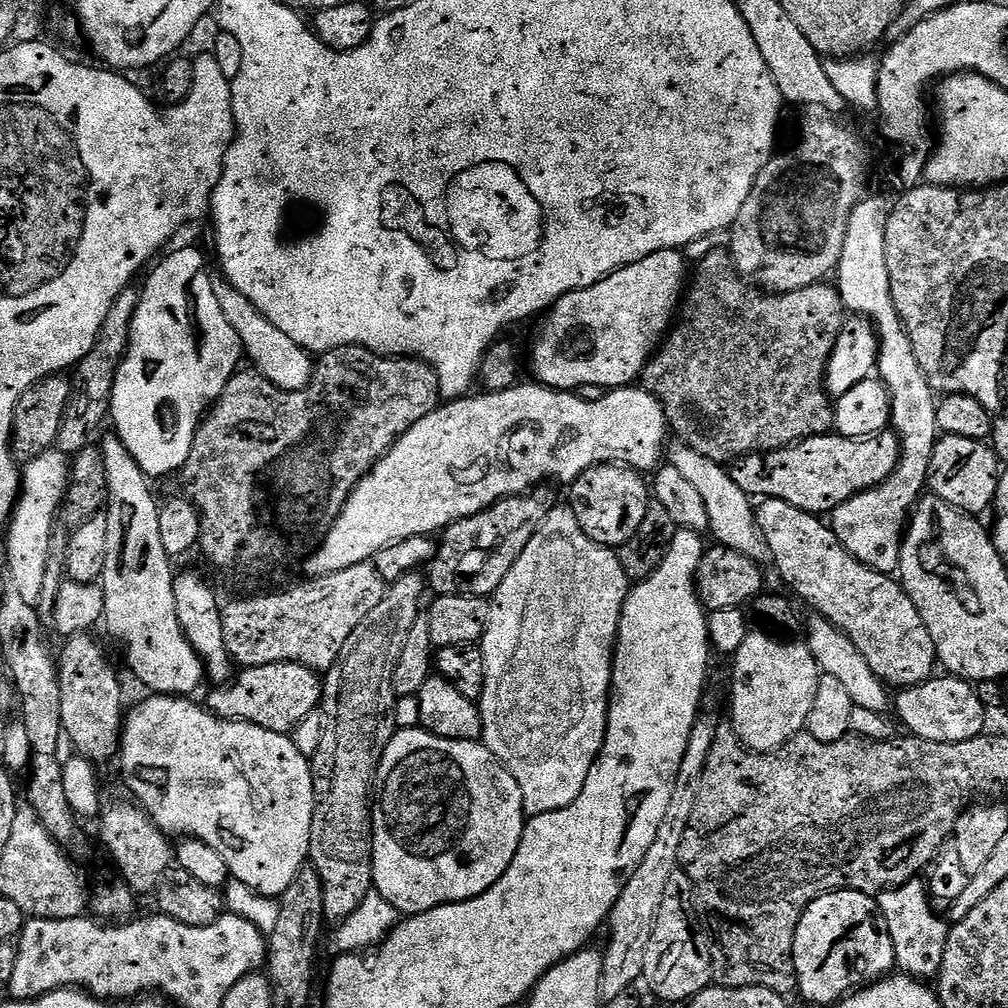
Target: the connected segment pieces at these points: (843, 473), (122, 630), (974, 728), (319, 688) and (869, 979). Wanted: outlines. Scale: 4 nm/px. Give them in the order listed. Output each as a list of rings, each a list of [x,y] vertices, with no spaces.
[[[885,430],[879,432],[877,436],[864,436],[860,440],[846,438],[839,434],[811,436],[798,441],[797,444],[791,444],[789,448],[779,448],[773,452],[756,452],[752,456],[733,460],[730,471],[738,490],[745,492],[749,498],[781,500],[790,502],[790,506],[798,506],[798,510],[828,514],[842,502],[857,496],[859,492],[865,492],[886,482],[886,478],[890,478],[890,474],[896,469],[899,461],[900,437],[895,431]]]
[[[112,434],[109,435],[108,444],[106,443],[106,482],[108,483],[108,502],[106,505],[106,515],[108,521],[106,522],[106,566],[104,567],[104,575],[102,577],[102,587],[104,589],[104,619],[103,623],[108,624],[108,632],[117,640],[118,643],[124,647],[124,656],[128,659],[128,668],[145,684],[152,694],[159,694],[161,696],[183,696],[185,698],[193,695],[192,691],[199,686],[200,683],[205,683],[206,673],[204,671],[204,664],[200,660],[200,655],[195,652],[190,646],[190,642],[186,638],[186,634],[180,625],[178,618],[178,610],[176,609],[176,599],[174,598],[174,586],[172,585],[174,579],[174,571],[172,572],[172,564],[174,564],[173,557],[166,554],[166,546],[162,544],[162,533],[158,518],[160,517],[160,504],[156,496],[152,493],[150,485],[150,478],[138,466],[138,462],[130,454],[130,450],[126,450],[126,446],[120,440],[120,437]]]
[[[934,676],[926,683],[901,689],[894,698],[896,712],[911,735],[924,741],[958,742],[970,741],[985,733],[988,711],[980,702],[975,687],[967,680],[955,676]]]
[[[278,662],[257,668],[244,668],[226,684],[213,687],[206,699],[209,712],[224,720],[244,720],[266,730],[291,734],[312,712],[321,707],[324,686],[321,677],[305,664]]]
[[[854,890],[827,892],[804,908],[798,930],[794,934],[794,970],[799,995],[804,995],[810,1003],[839,1005],[853,990],[884,979],[895,968],[894,942],[890,942],[888,927],[875,895]]]

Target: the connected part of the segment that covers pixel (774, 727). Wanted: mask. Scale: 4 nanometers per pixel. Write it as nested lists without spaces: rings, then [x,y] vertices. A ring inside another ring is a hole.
[[[749,631],[746,642],[738,646],[732,664],[732,724],[740,743],[750,752],[774,752],[787,740],[805,731],[810,718],[810,706],[814,706],[814,694],[818,694],[821,670],[814,662],[807,643],[783,644],[764,632]]]

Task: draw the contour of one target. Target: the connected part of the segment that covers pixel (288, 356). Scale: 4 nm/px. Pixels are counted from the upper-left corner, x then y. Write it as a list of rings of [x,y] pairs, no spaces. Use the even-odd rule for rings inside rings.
[[[216,274],[212,276],[212,289],[214,298],[218,298],[218,306],[222,306],[222,314],[226,314],[226,322],[234,326],[236,333],[240,335],[240,347],[243,355],[253,360],[255,371],[262,373],[274,386],[282,390],[297,392],[302,390],[312,381],[314,371],[314,360],[311,355],[290,338],[290,334],[282,334],[274,322],[270,322],[258,310],[258,306],[252,304],[246,294],[242,294],[230,283],[223,275]]]

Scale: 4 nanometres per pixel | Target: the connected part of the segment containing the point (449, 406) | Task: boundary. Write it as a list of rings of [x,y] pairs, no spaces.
[[[539,382],[524,383],[517,383],[516,387],[507,388],[501,392],[485,391],[484,396],[469,394],[458,400],[447,401],[443,406],[434,409],[426,418],[422,418],[422,422],[418,422],[413,428],[406,430],[403,438],[358,482],[358,486],[350,494],[342,514],[334,522],[328,535],[324,537],[319,547],[303,561],[304,568],[308,571],[305,573],[309,577],[325,576],[334,574],[338,570],[346,570],[355,564],[369,563],[378,554],[378,550],[382,550],[394,540],[439,533],[447,528],[453,520],[464,520],[468,516],[478,514],[483,508],[491,508],[500,500],[507,500],[509,496],[522,496],[533,491],[537,486],[545,483],[544,479],[547,476],[553,476],[554,479],[561,480],[564,486],[568,486],[572,481],[577,480],[583,472],[595,468],[598,464],[622,464],[629,468],[635,468],[641,474],[648,474],[665,459],[664,443],[667,442],[668,436],[670,437],[668,420],[664,417],[664,407],[660,405],[659,400],[652,393],[645,392],[643,387],[617,388],[605,394],[602,402],[586,402],[581,396],[568,390],[546,388]]]

